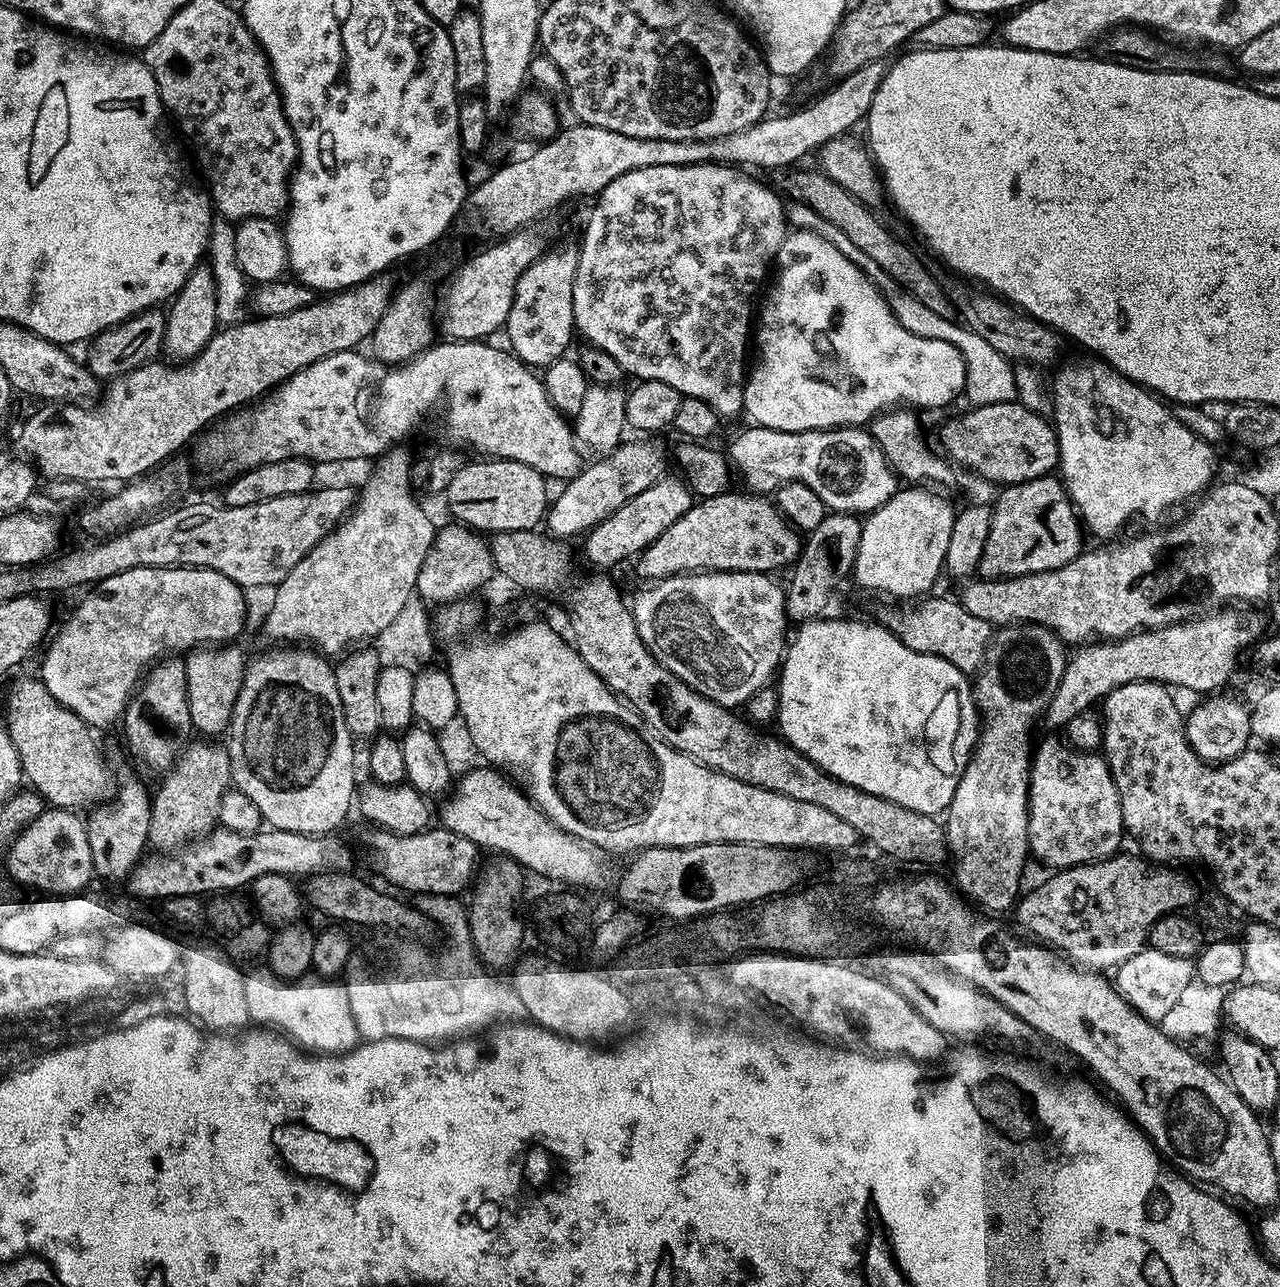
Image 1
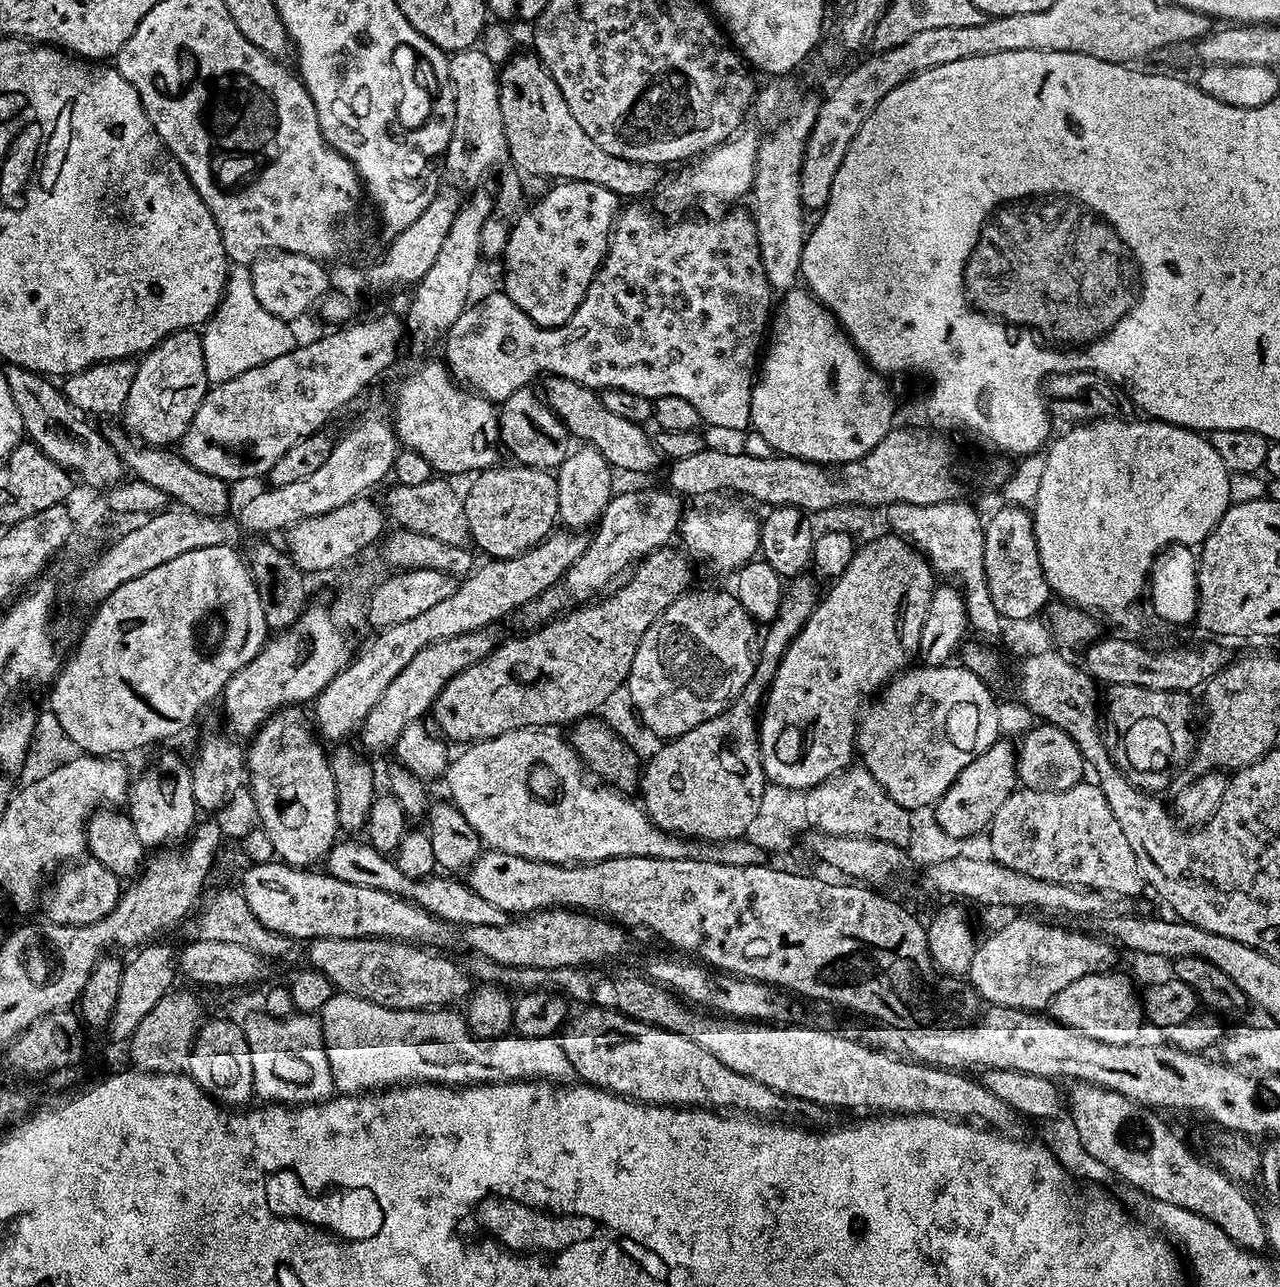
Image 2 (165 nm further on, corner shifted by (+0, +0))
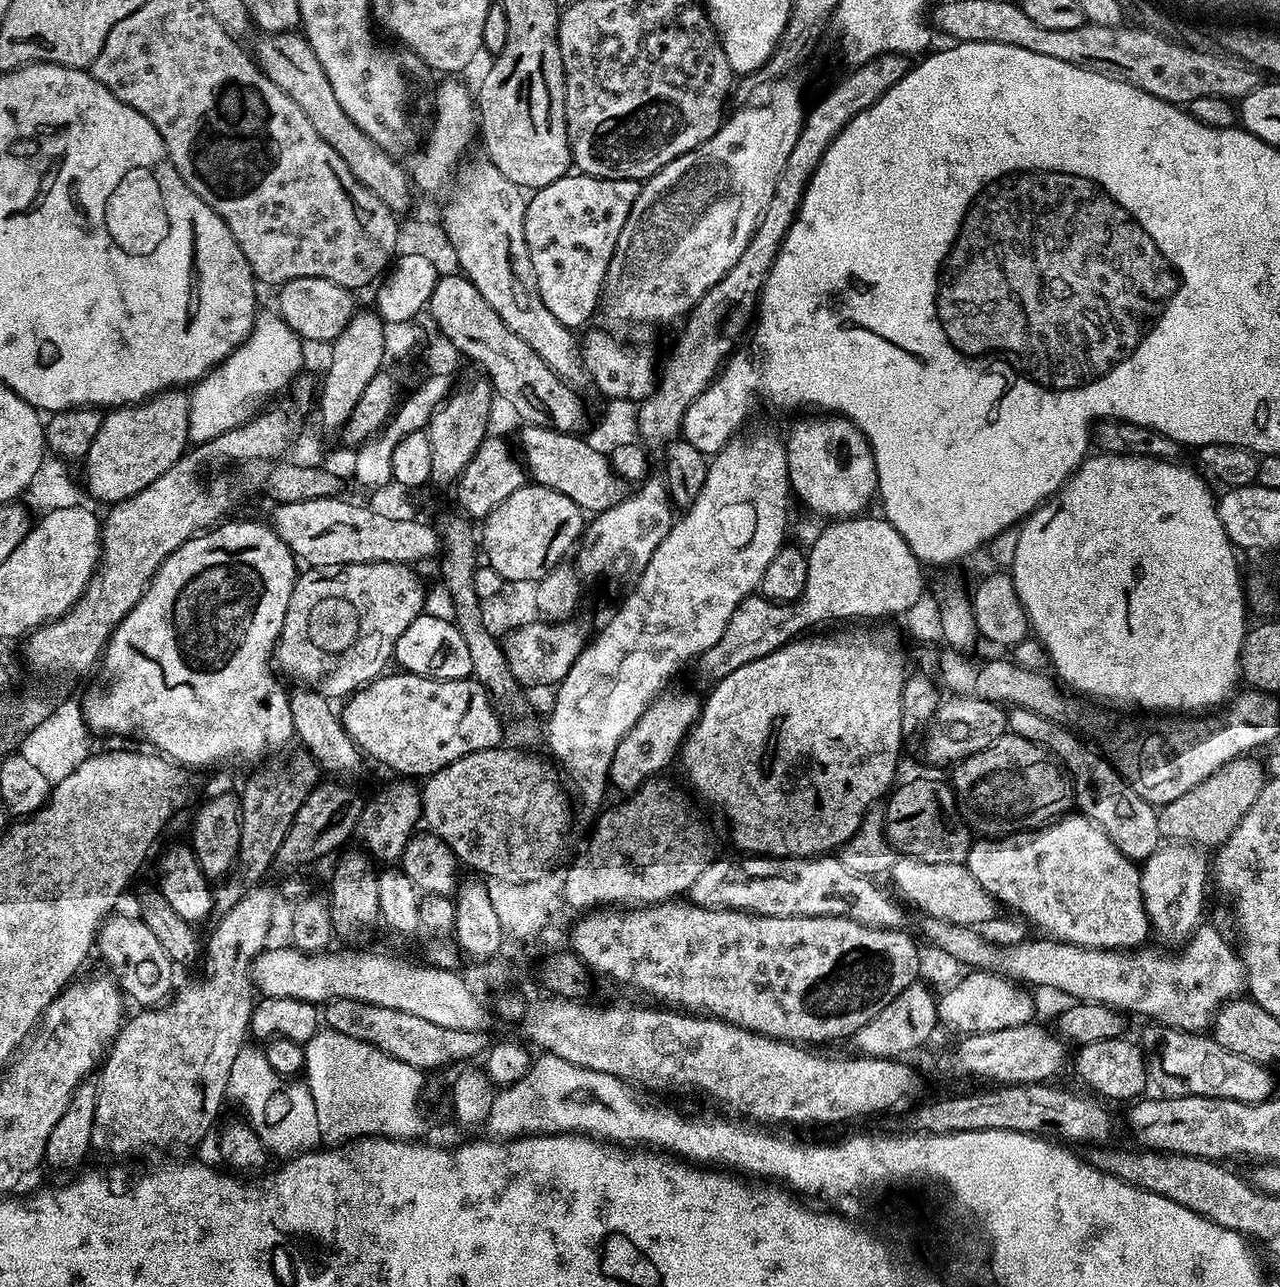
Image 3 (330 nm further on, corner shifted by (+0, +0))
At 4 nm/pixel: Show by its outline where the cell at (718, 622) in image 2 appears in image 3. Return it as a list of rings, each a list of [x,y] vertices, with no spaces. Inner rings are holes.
[[[661,694],[652,701],[650,707],[642,714],[642,718],[638,718],[638,722],[629,730],[622,738],[622,742],[618,742],[618,750],[614,750],[614,758],[612,765],[608,767],[608,779],[611,787],[616,788],[623,794],[631,794],[638,791],[643,786],[645,780],[651,780],[661,775],[660,771],[667,766],[668,763],[677,759],[680,746],[684,743],[689,730],[696,725],[696,719],[700,717],[701,697],[696,696],[668,696],[669,694]]]

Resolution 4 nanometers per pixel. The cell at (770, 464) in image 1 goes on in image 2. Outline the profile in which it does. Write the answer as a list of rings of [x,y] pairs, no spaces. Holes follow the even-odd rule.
[[[664,486],[636,488],[633,492],[617,491],[599,516],[594,528],[596,533],[591,533],[588,549],[568,567],[564,579],[524,605],[522,615],[528,626],[539,626],[569,606],[579,606],[607,593],[633,565],[665,547],[671,541],[668,539],[677,535],[686,511],[685,505],[680,504],[683,504],[681,497]]]

